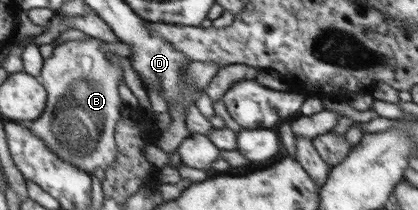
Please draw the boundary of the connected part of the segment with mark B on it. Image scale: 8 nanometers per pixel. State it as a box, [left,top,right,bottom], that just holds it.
[28,36,130,174]

